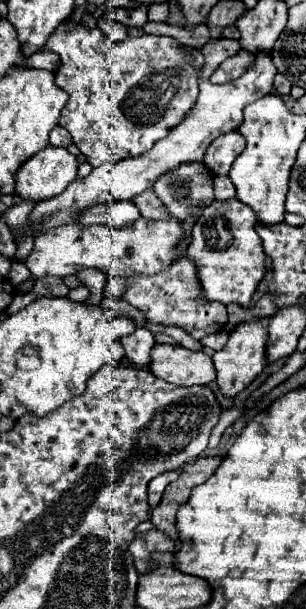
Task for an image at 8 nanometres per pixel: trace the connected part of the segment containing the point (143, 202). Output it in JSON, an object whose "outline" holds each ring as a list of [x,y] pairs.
{"outline":[[[152,190],[142,192],[134,198],[134,204],[140,208],[142,216],[148,220],[164,220],[168,218],[168,210],[160,204],[160,200],[156,198],[156,194]]]}

